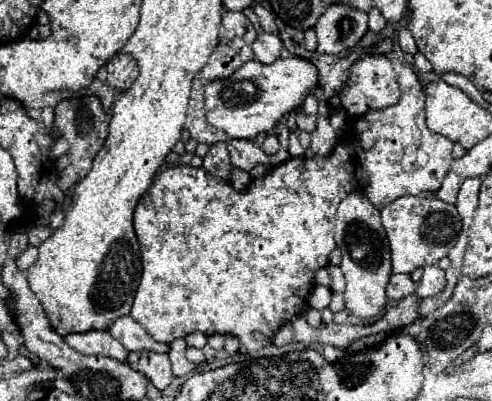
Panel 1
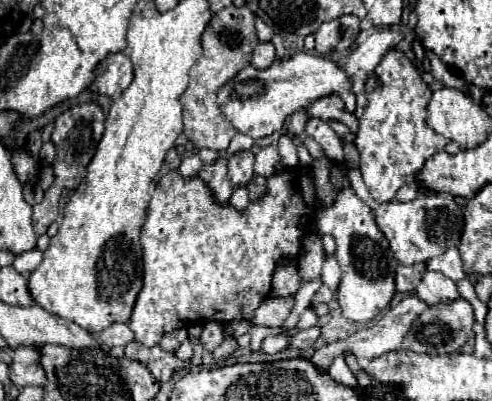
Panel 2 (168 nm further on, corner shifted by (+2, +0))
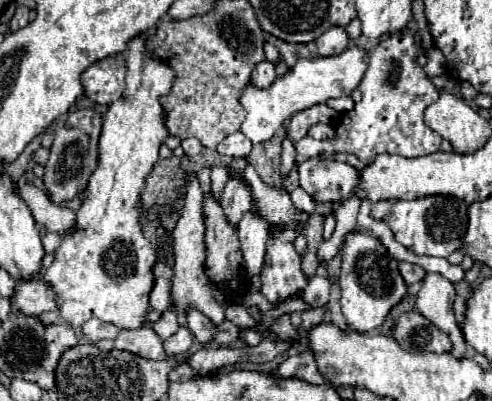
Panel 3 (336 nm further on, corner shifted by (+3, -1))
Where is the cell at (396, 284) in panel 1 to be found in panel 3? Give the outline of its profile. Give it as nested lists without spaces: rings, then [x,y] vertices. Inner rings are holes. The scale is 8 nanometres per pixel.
[[[399,262],[399,272],[401,272],[407,286],[421,282],[425,278],[425,270],[421,266],[415,266],[415,264],[409,264],[409,262]]]

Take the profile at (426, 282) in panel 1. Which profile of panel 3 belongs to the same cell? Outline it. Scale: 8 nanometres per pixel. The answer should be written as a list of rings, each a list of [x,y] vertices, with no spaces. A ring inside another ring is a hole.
[[[427,274],[417,294],[417,310],[449,336],[451,340],[449,354],[461,360],[467,358],[469,352],[463,332],[453,316],[453,298],[455,298],[455,288],[447,278],[443,278],[441,274]]]

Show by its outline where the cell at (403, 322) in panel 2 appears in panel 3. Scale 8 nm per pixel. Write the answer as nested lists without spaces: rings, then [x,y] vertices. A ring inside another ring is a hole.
[[[301,352],[287,358],[271,374],[275,378],[299,378],[309,384],[321,384],[321,374],[317,370],[317,364],[311,352]]]

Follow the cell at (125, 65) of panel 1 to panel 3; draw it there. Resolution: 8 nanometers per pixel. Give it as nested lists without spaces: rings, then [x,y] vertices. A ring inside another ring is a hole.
[[[121,54],[107,56],[95,64],[91,64],[81,74],[81,84],[85,88],[85,96],[95,104],[111,104],[121,98],[125,90],[125,58]]]

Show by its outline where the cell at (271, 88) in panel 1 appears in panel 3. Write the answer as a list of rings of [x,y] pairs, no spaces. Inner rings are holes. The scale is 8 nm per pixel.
[[[351,46],[345,52],[329,58],[301,58],[297,64],[281,78],[273,82],[269,90],[257,90],[253,84],[249,84],[241,96],[241,104],[247,110],[245,122],[241,124],[241,132],[255,144],[269,140],[275,130],[293,114],[311,108],[315,104],[323,104],[329,98],[349,96],[361,82],[363,74],[367,70],[367,52],[359,46]]]

